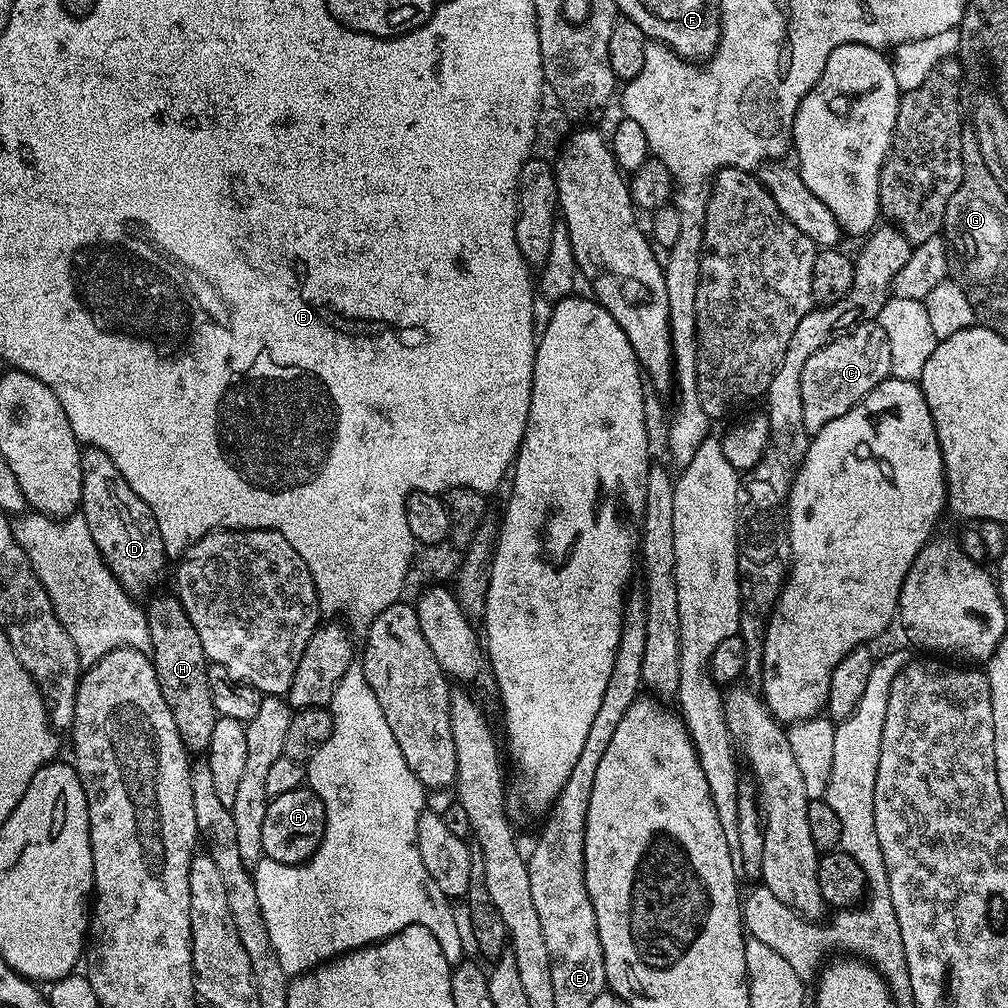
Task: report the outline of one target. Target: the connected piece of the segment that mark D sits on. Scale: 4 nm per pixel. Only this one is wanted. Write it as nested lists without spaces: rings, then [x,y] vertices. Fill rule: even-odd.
[[[85,447],[80,461],[82,462],[82,498],[79,511],[86,518],[86,526],[90,526],[90,534],[94,538],[94,546],[102,554],[106,566],[133,597],[140,598],[143,592],[151,593],[156,583],[164,576],[164,567],[170,559],[169,553],[162,546],[162,534],[158,534],[158,522],[154,522],[154,514],[130,490],[130,482],[122,478],[122,473],[114,462],[110,462],[102,450]]]

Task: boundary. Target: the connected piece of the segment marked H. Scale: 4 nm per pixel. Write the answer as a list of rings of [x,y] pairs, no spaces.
[[[155,596],[146,604],[146,611],[152,643],[150,655],[158,686],[162,690],[162,698],[166,698],[166,706],[170,706],[170,714],[174,714],[174,726],[178,726],[178,734],[184,747],[189,753],[204,754],[210,746],[210,734],[214,734],[214,722],[217,718],[210,694],[210,661],[202,650],[198,630],[194,630],[194,622],[190,622],[179,596]]]

